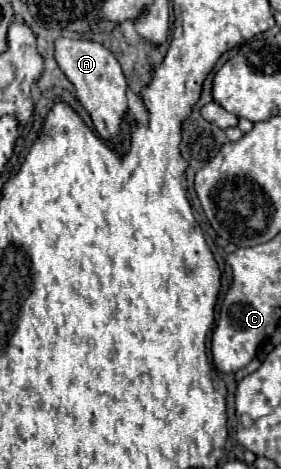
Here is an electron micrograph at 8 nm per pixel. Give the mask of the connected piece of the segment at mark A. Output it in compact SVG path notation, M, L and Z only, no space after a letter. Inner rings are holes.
M59 37L55 41L55 59L61 67L61 71L67 75L67 79L73 83L75 93L83 107L89 111L95 129L103 139L117 141L119 137L119 125L123 121L123 115L127 111L127 81L123 77L123 71L113 57L113 53L103 47L101 43L87 41L87 39L65 39Z

